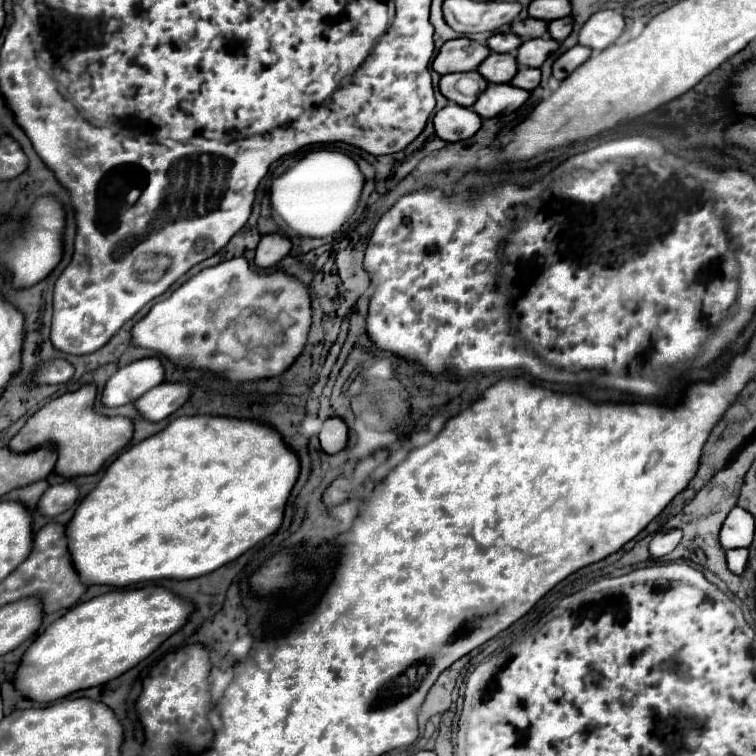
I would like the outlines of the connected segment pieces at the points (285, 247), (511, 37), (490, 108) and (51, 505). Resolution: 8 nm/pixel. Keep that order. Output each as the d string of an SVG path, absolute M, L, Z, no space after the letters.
M265 235L259 241L257 255L255 255L255 265L259 269L271 269L277 263L281 263L287 255L291 253L291 241L283 235Z
M497 33L497 35L489 37L487 47L491 51L495 51L495 53L515 53L521 43L523 43L523 39L519 35L515 35L515 33L507 33L507 35Z
M489 83L487 91L483 91L483 95L479 95L473 109L483 119L509 115L509 113L515 113L529 99L529 95L531 95L529 91L513 87L511 83L503 83L503 85Z
M63 481L59 485L53 485L45 491L45 495L39 501L39 509L45 515L61 515L69 507L73 507L79 499L79 487L73 481Z

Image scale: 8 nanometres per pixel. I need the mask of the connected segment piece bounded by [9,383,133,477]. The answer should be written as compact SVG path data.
M87 383L77 391L53 399L51 403L41 407L33 417L29 417L23 429L9 441L9 449L21 453L21 451L31 451L35 447L41 447L47 441L53 441L59 445L59 459L55 465L55 471L59 475L77 477L77 475L97 473L109 457L113 457L131 441L133 421L127 417L97 415L93 409L95 397L97 397L97 385Z

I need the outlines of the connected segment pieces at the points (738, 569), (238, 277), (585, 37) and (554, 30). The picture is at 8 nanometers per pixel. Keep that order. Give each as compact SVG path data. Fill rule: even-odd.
M747 549L727 551L727 567L731 567L731 571L735 571L735 575L741 575L745 571L747 559L749 559L749 551Z
M229 259L217 267L203 269L173 291L171 297L155 303L143 321L135 323L133 341L137 347L161 351L179 367L209 369L231 381L247 381L283 373L303 351L309 325L311 305L309 289L305 285L287 277L283 271L251 273L245 259ZM233 281L239 289L229 293ZM243 311L249 311L249 317L259 317L259 313L265 315L269 323L265 345L257 345L257 339L251 337L247 345L237 333L231 333L231 323L239 323Z
M605 9L589 17L589 21L579 31L579 43L595 51L603 51L615 43L625 29L625 19L621 13Z
M563 17L563 19L555 19L549 23L549 35L559 43L567 39L571 31L573 31L573 17Z

